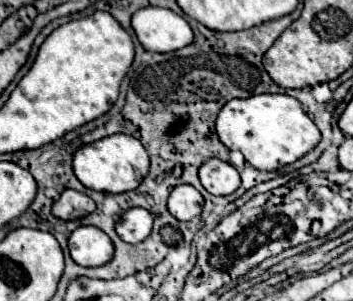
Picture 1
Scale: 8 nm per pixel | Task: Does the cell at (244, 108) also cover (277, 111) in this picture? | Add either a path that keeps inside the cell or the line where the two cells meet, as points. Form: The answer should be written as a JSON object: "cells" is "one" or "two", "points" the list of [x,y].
{"cells":"one","points":[[261,112]]}

